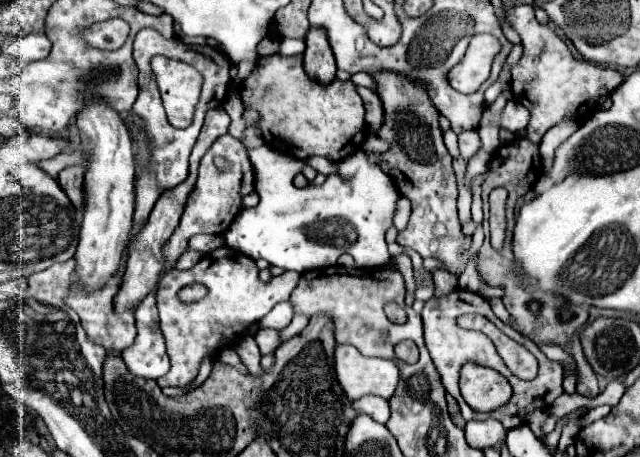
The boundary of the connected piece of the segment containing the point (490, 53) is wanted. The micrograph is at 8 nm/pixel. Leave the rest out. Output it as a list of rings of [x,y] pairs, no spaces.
[[[492,34],[472,36],[464,60],[448,72],[448,78],[452,78],[452,86],[466,94],[476,92],[488,80],[492,62],[500,48],[502,44],[492,38]]]

